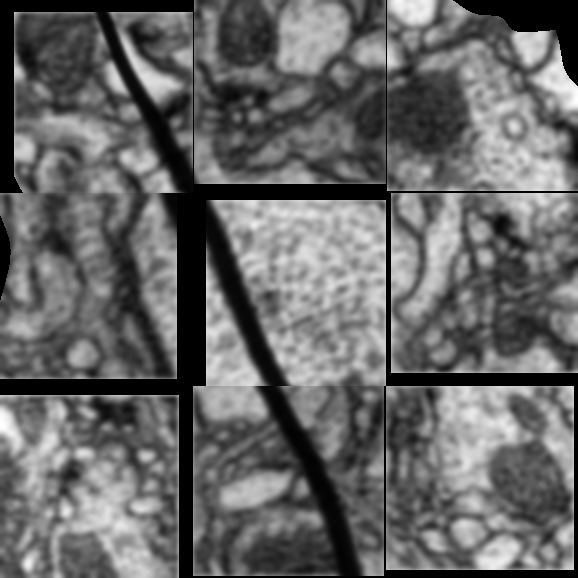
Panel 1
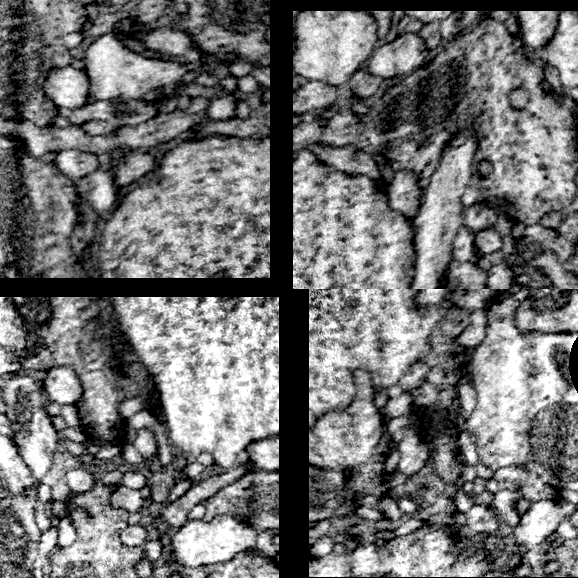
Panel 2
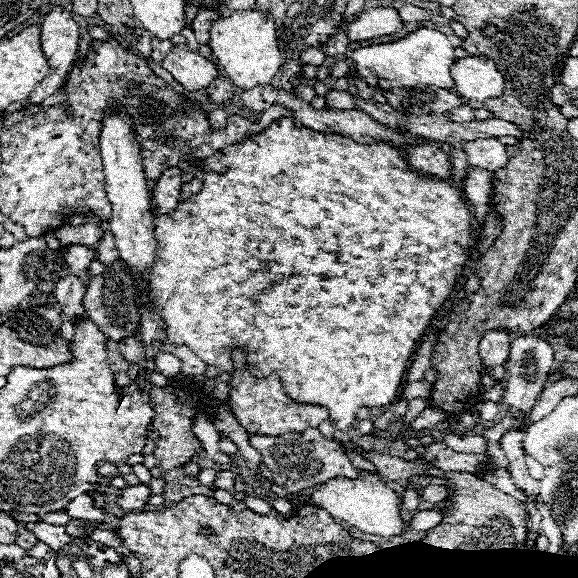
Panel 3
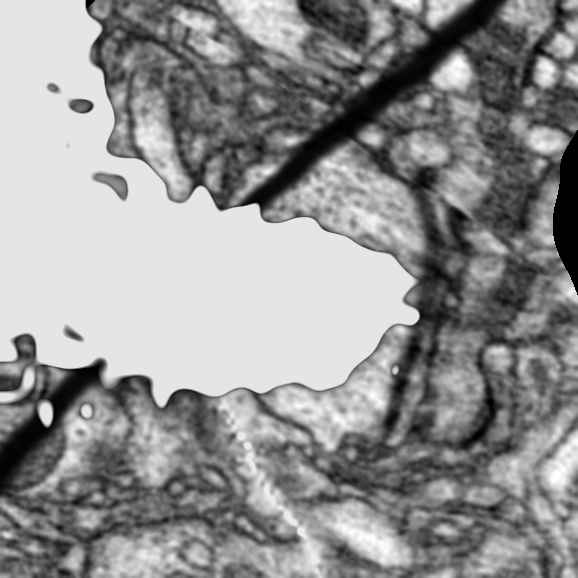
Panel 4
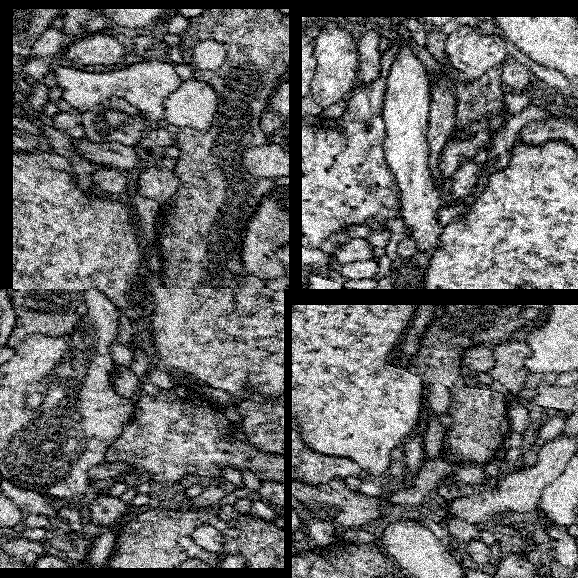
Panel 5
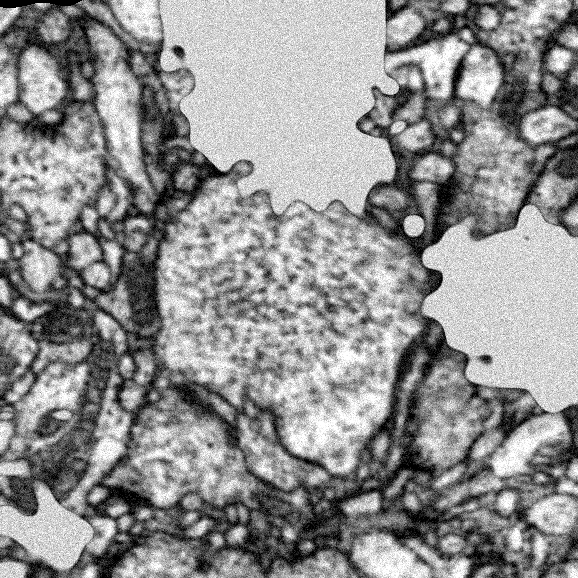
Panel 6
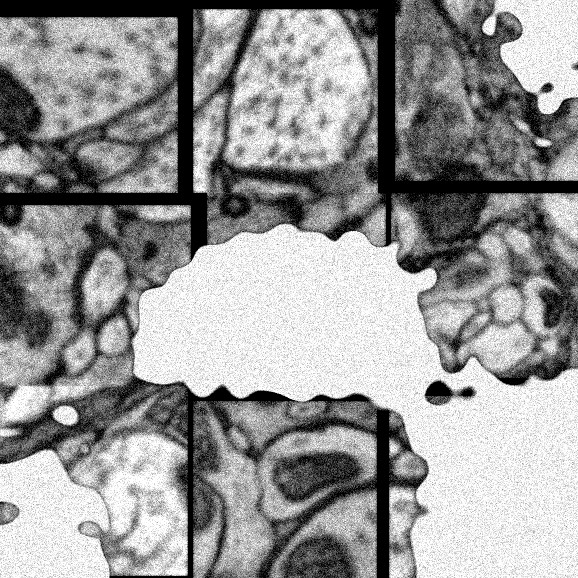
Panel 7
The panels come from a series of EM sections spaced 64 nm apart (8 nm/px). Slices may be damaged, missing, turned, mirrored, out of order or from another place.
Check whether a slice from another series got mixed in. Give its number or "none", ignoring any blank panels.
7

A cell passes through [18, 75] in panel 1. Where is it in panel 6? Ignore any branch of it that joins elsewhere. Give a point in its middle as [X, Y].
[557, 61]

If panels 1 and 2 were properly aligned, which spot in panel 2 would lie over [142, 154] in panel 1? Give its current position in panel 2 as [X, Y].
[80, 156]

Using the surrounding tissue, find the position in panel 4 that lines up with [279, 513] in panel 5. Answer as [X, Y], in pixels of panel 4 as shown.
[260, 528]

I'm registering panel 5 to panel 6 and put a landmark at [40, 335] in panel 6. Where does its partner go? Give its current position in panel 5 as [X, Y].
[21, 301]

